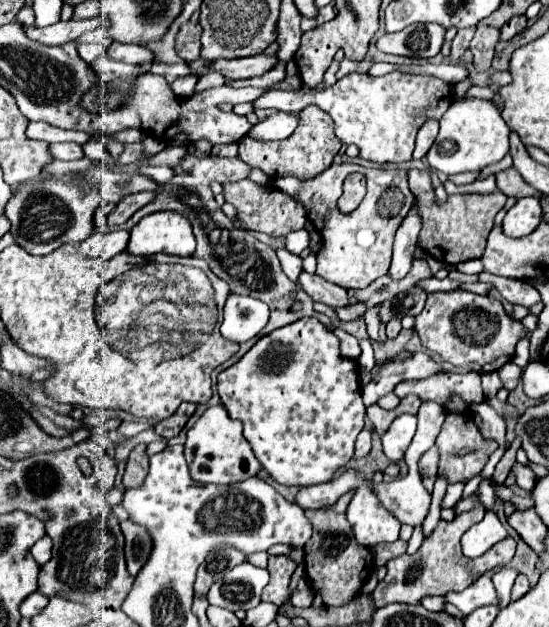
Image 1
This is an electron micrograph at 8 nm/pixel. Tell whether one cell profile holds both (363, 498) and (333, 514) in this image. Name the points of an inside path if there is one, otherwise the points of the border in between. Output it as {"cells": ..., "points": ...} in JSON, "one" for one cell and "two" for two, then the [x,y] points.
{"cells":"two","points":[[353,492],[352,500],[350,501],[348,508],[346,509],[346,517],[348,523],[352,526],[355,540],[360,545],[371,548]]}

